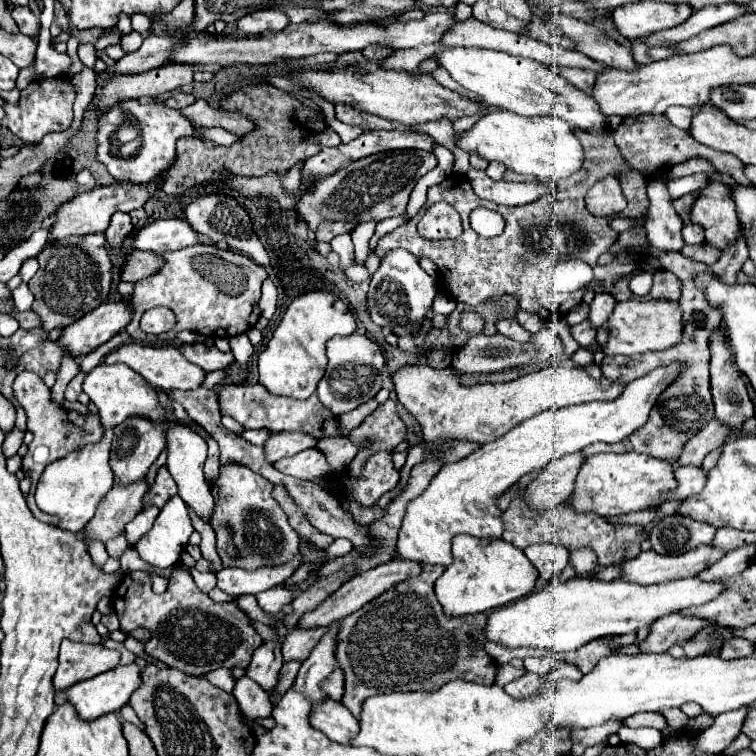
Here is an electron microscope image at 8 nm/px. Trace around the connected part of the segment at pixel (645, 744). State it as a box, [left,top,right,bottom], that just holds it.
[632,728,662,750]

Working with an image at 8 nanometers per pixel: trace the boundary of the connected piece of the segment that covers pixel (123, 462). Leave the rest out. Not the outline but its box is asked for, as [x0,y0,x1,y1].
[110,416,168,484]

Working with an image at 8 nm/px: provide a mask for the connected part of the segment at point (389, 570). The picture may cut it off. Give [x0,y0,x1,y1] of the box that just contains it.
[298,560,422,628]

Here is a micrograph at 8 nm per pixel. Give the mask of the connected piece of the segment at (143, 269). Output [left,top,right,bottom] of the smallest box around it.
[122,250,164,282]

